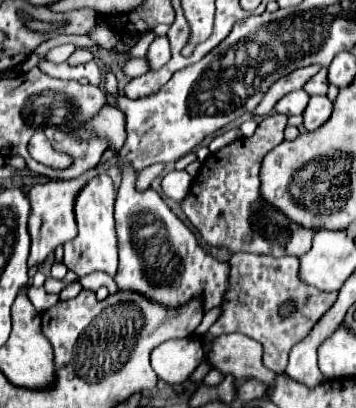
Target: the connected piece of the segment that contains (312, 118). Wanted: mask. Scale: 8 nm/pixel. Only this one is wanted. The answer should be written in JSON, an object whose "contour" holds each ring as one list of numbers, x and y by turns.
{"contour":[[311,96,305,112,303,112,303,126,311,132,317,130,321,124,329,120,333,112,333,102,327,96]]}

